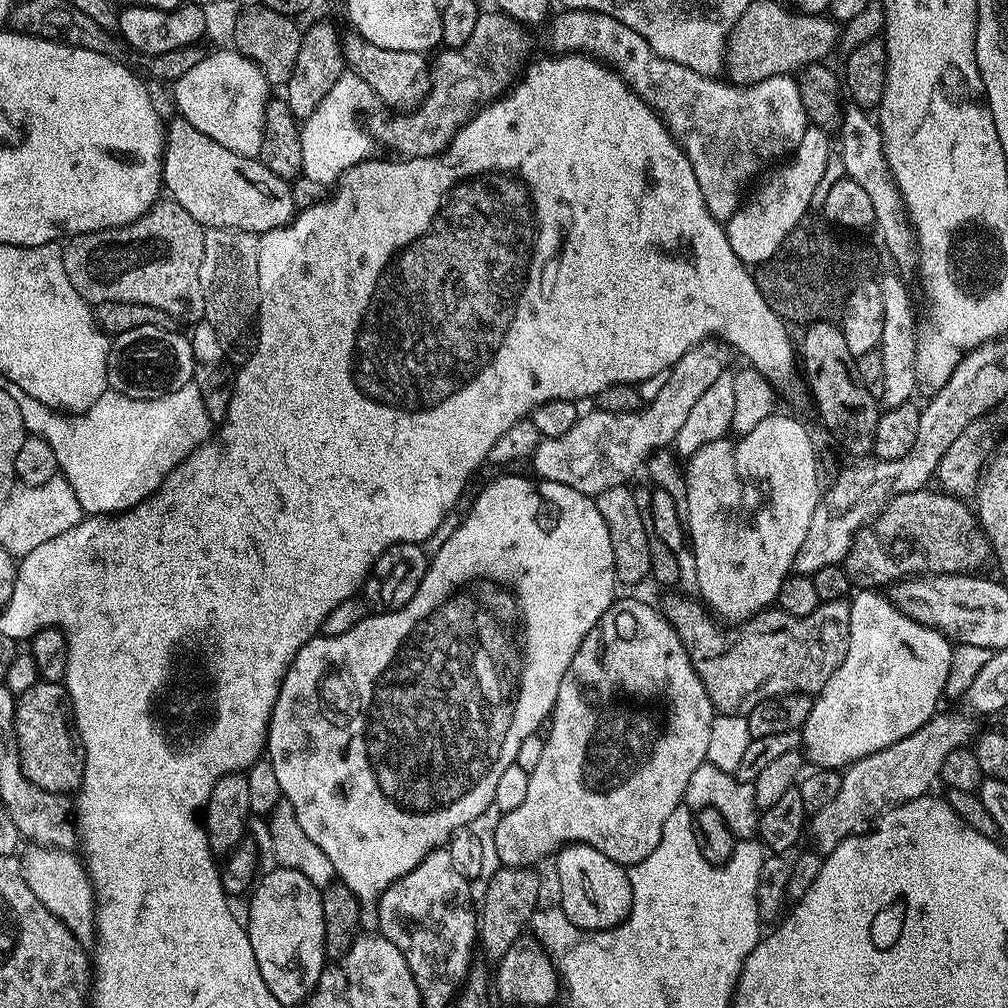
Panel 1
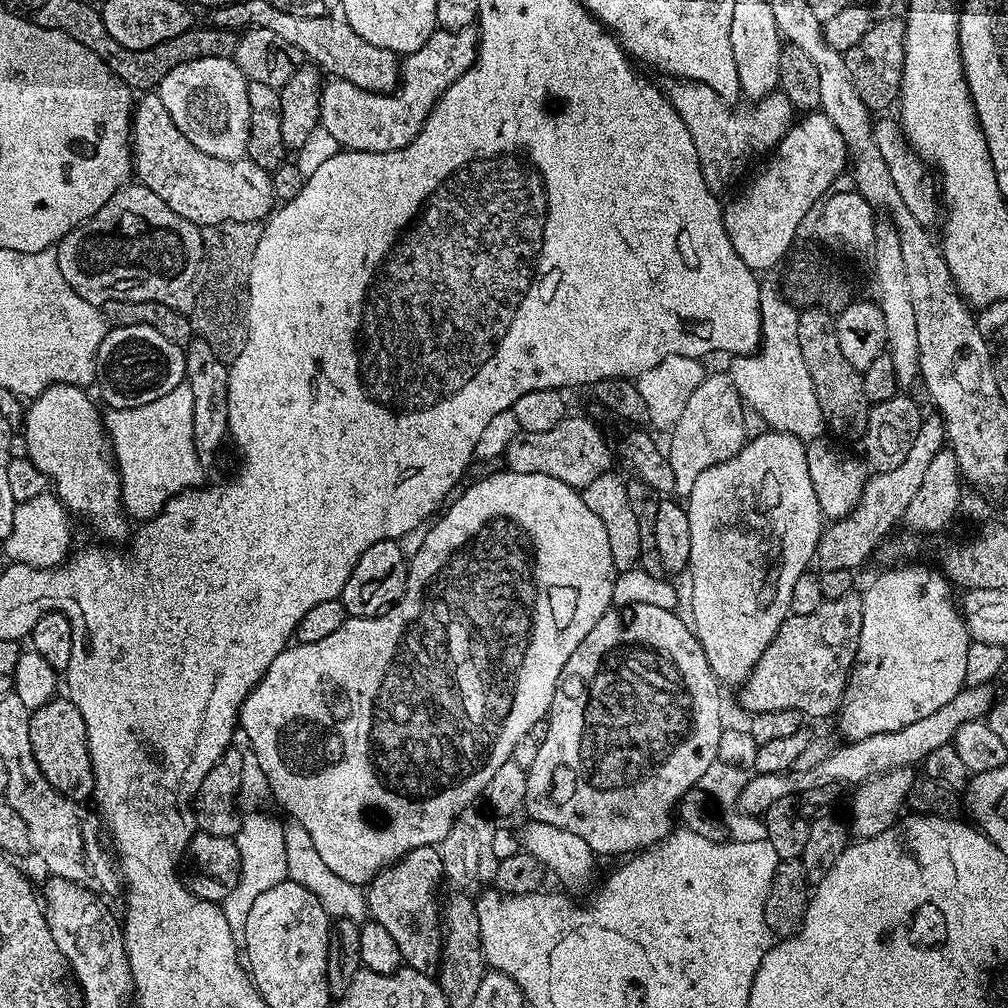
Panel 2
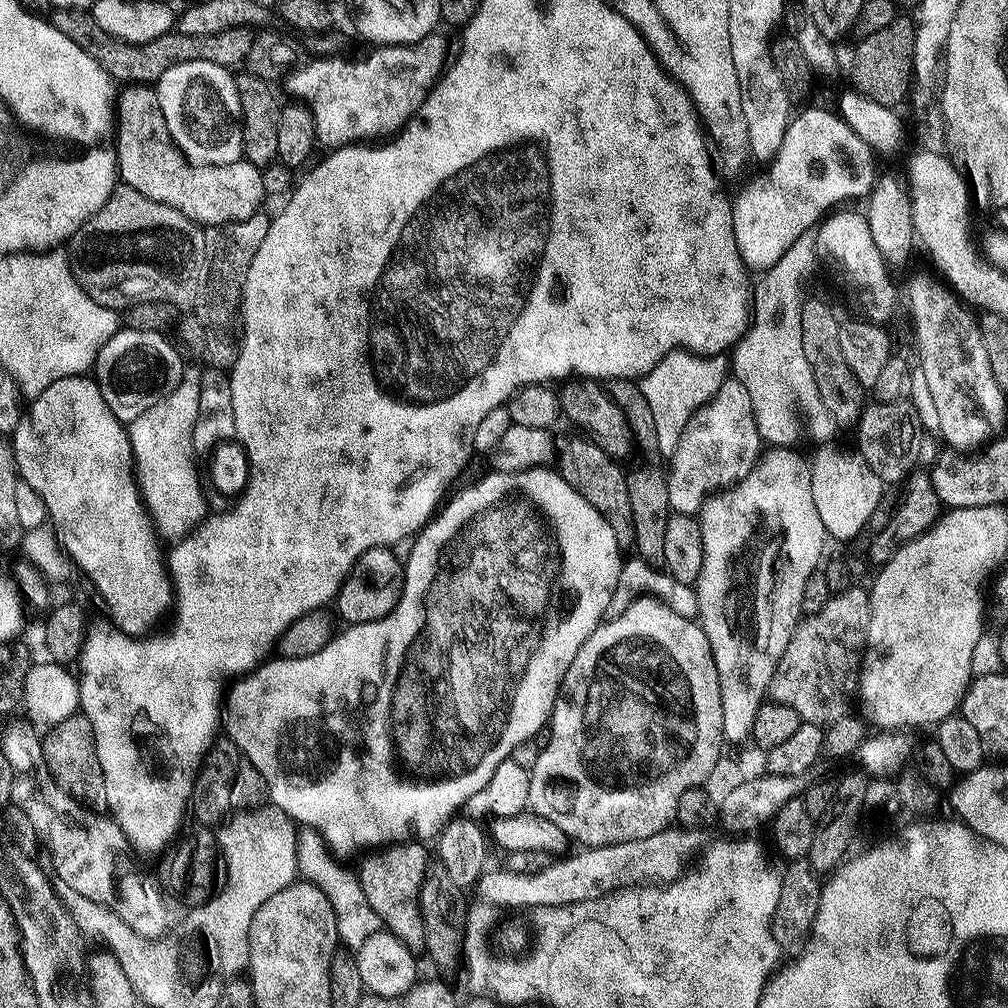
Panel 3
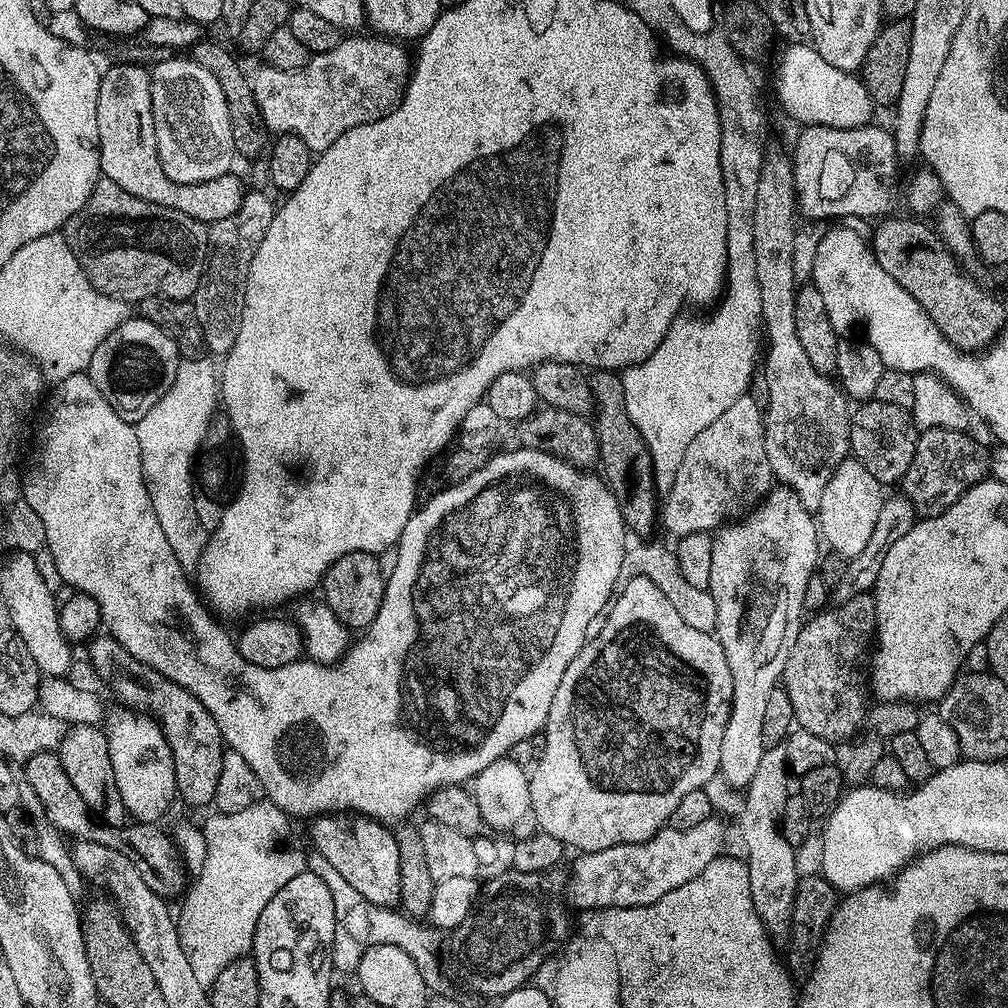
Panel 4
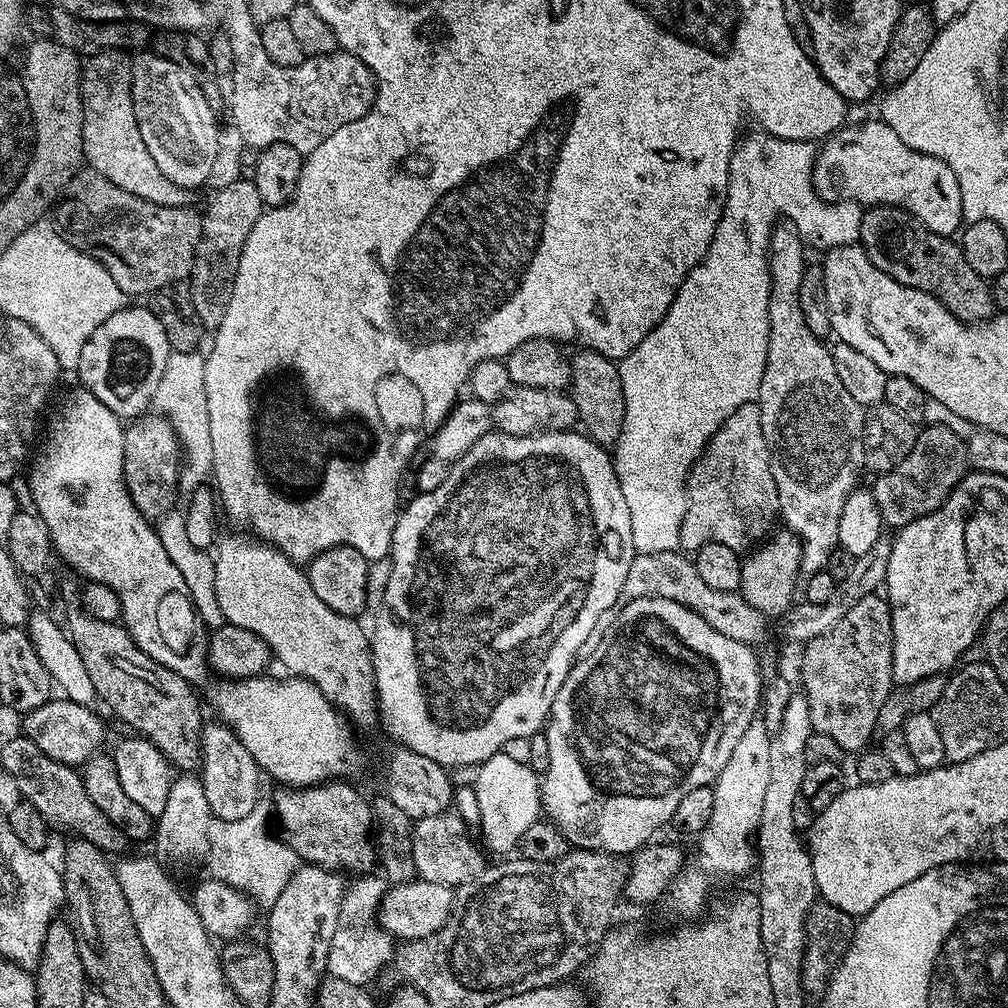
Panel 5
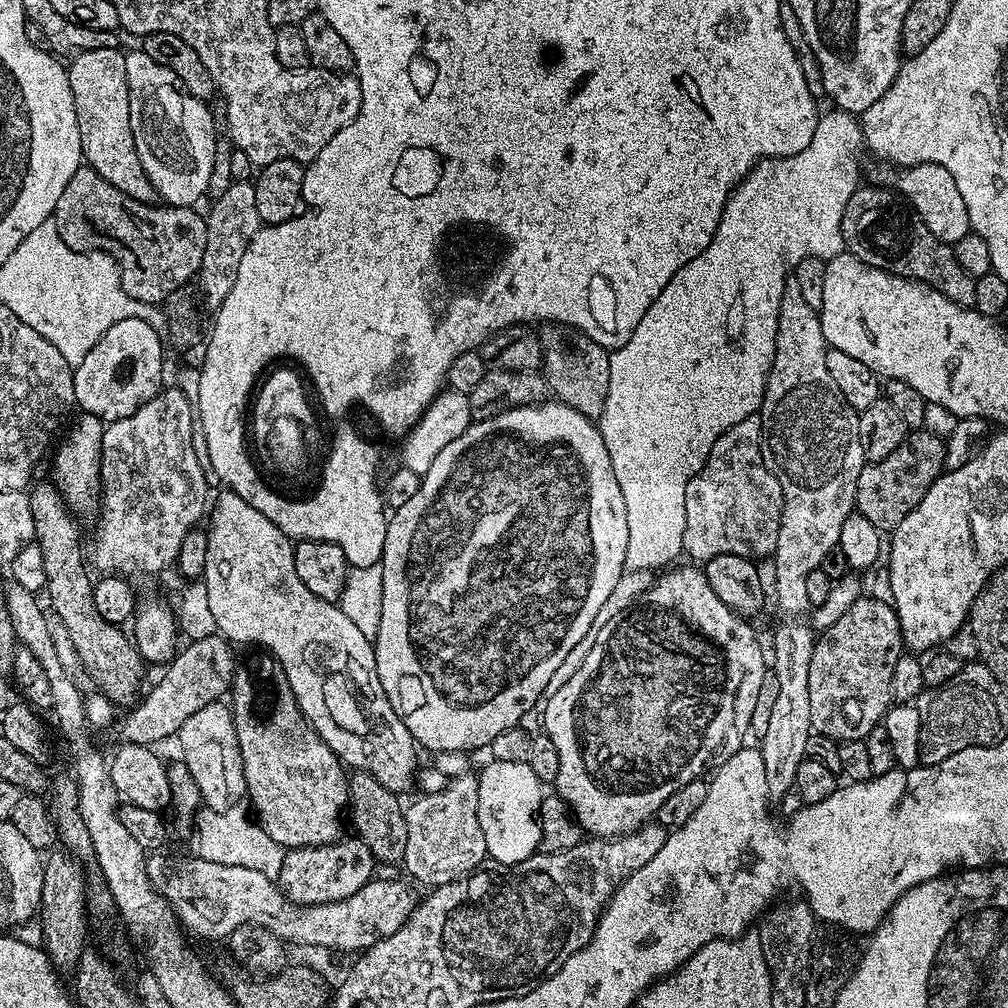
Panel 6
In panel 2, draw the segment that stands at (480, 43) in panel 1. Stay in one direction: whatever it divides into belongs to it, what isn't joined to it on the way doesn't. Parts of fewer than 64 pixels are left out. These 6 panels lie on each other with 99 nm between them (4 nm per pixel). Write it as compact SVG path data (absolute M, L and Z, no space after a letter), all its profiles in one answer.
M475 27L457 32L437 30L416 52L407 53L402 64L402 75L398 87L390 92L367 92L345 80L329 79L320 94L320 123L323 131L334 134L337 145L349 152L393 152L408 148L424 123L432 114L432 108L456 80L462 78L476 63L478 32Z

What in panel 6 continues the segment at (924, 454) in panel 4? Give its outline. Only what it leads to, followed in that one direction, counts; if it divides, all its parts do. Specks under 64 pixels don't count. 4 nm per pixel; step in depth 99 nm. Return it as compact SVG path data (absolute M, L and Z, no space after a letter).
M914 430L897 450L886 454L886 458L865 463L856 483L855 511L862 518L868 518L879 530L895 530L902 519L906 518L906 514L918 506L926 490L940 475L944 463L944 449L945 441L937 433Z

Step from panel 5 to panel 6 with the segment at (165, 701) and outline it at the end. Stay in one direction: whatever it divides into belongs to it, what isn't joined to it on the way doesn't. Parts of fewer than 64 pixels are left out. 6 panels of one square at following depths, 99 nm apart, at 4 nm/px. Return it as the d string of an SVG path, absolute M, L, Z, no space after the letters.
M33 483L28 496L36 532L34 540L42 546L42 562L46 562L46 597L48 596L49 602L52 603L51 611L56 612L65 622L77 651L79 665L88 671L98 686L96 688L116 706L135 705L141 695L140 683L144 680L146 661L133 637L129 633L127 636L121 625L106 622L102 614L94 610L94 580L93 577L88 577L90 570L86 565L85 553L84 556L80 553L80 528L76 525L77 517L68 507L55 483L47 483Z

